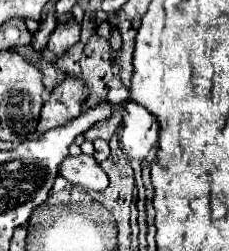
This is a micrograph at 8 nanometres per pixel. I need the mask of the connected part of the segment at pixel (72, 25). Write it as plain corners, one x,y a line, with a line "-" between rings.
73,17
67,19
65,23
59,23
49,35
49,43
47,43
49,51
45,51
45,55
49,59
63,55
73,43
79,41
79,33
81,33
81,23
77,23

